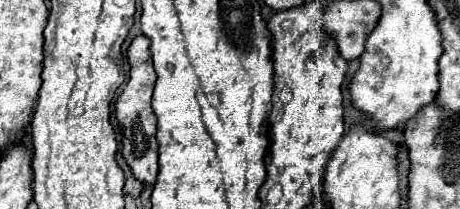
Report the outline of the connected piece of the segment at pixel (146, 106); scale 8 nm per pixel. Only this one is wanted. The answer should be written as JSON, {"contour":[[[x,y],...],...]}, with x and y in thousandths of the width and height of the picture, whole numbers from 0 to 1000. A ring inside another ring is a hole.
{"contour":[[[298,167],[280,234],[276,234],[276,282],[285,311],[280,340],[280,388],[267,416],[263,455],[254,464],[254,589],[263,617],[263,732],[272,780],[285,799],[289,847],[307,866],[311,885],[337,885],[346,789],[341,789],[341,569],[328,541],[328,455],[337,416],[337,330],[324,254],[324,187],[315,167]]]}

